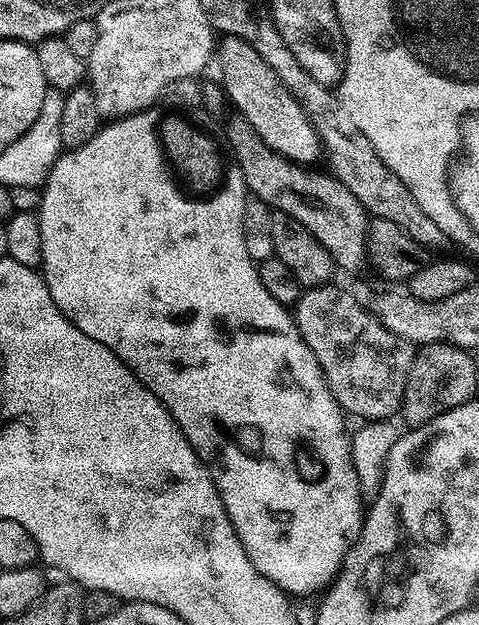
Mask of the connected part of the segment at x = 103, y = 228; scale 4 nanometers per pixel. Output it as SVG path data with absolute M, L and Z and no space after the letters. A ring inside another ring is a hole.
M131 114L129 118L109 121L107 124L101 125L100 129L96 131L96 135L86 144L82 144L76 150L69 150L61 153L55 164L52 165L52 171L48 174L48 180L42 187L40 208L38 211L40 227L42 228L42 277L44 283L50 288L50 296L54 296L54 304L58 304L58 308L61 312L64 313L74 325L78 328L82 328L82 332L86 332L86 336L90 336L90 340L98 340L98 344L106 344L106 348L110 348L116 353L119 358L133 370L136 374L136 379L146 388L150 388L150 392L154 392L154 396L158 396L160 403L172 413L172 419L179 424L180 431L184 433L186 440L194 448L194 452L199 458L204 461L205 468L210 472L210 476L214 480L214 484L220 493L222 504L230 516L230 524L234 524L234 532L238 536L238 540L242 540L242 548L246 548L246 556L250 556L250 564L254 564L254 568L258 568L258 572L262 572L262 576L269 578L276 587L289 596L295 596L295 594L312 594L315 590L320 589L320 591L323 591L325 588L331 587L332 583L336 580L336 575L340 573L340 567L344 565L344 558L348 555L348 550L352 546L352 543L356 541L358 535L360 535L360 528L364 524L364 516L366 513L365 503L360 503L360 501L362 501L360 481L358 480L358 472L352 463L352 443L350 441L350 434L347 429L344 431L346 415L344 411L340 409L340 405L334 400L334 396L328 387L328 382L324 379L322 368L318 364L318 360L314 360L314 352L310 352L306 340L302 340L302 336L296 327L296 319L290 313L289 307L284 306L278 300L274 300L274 296L270 296L270 292L266 292L266 288L262 284L262 280L256 271L257 263L252 261L250 252L246 252L246 240L243 238L241 242L188 242L188 226L192 226L192 230L196 230L196 226L242 226L244 203L246 201L246 187L239 166L232 164L227 167L226 177L220 189L207 200L193 200L191 197L188 197L189 199L183 198L170 183L163 182L160 178L152 178L149 180L148 186L152 190L140 190L144 186L144 174L139 170L140 121L142 121L142 118L139 114Z

